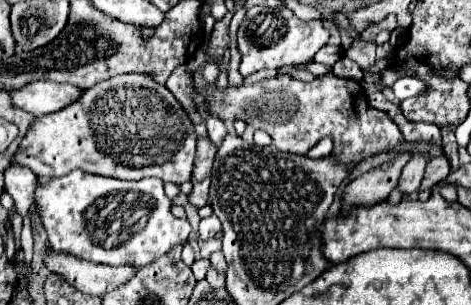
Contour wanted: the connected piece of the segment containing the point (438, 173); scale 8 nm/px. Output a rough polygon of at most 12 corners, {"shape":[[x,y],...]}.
{"shape":[[433,157],[421,189],[431,189],[449,175],[447,157]]}

